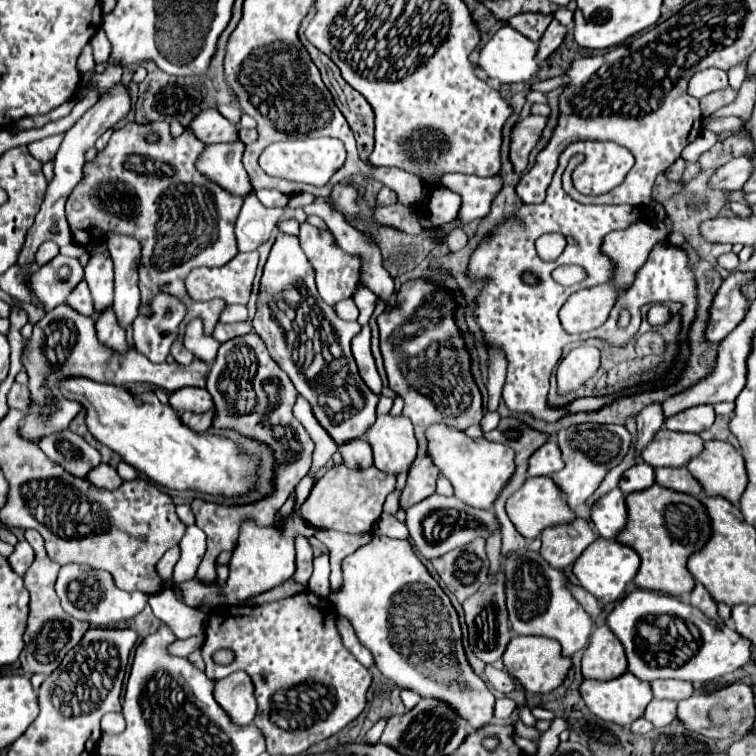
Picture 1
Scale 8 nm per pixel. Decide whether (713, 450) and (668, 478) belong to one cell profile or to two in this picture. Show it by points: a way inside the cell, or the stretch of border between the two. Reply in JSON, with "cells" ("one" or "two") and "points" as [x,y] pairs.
{"cells":"two","points":[[687,466],[687,468],[690,470],[690,473],[693,474],[693,476],[702,484],[705,496]]}

